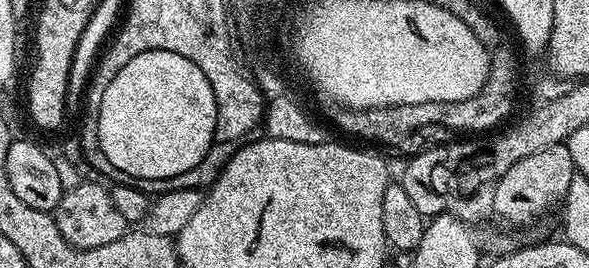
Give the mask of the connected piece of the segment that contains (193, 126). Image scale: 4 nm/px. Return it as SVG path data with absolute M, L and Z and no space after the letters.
M148 50L135 56L131 64L119 68L119 76L107 84L103 104L99 104L99 144L103 156L119 168L122 176L130 174L133 180L170 178L179 176L179 172L187 172L187 168L195 168L195 164L203 160L214 144L216 123L217 105L211 84L207 84L207 76L203 76L191 60L175 56L175 52Z

